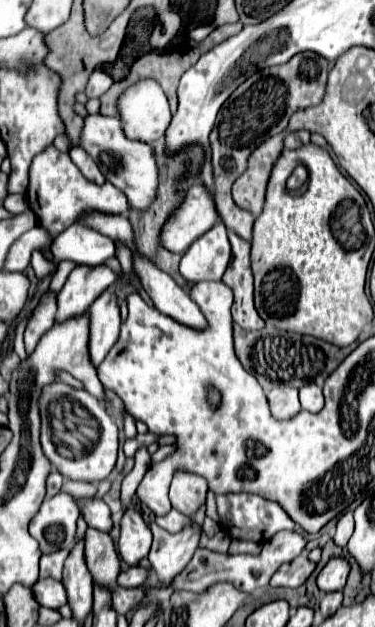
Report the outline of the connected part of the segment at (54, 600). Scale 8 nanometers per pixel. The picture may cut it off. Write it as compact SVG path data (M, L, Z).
M53 578L37 580L31 590L33 590L33 598L35 598L41 606L47 606L47 608L57 610L59 606L67 604L67 596L65 596L63 584L57 582L57 580L53 580Z

